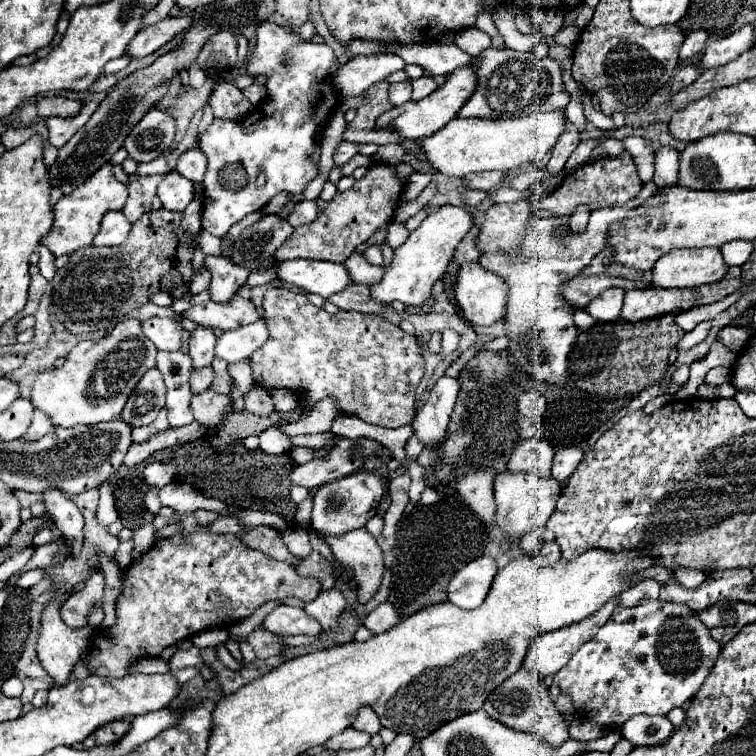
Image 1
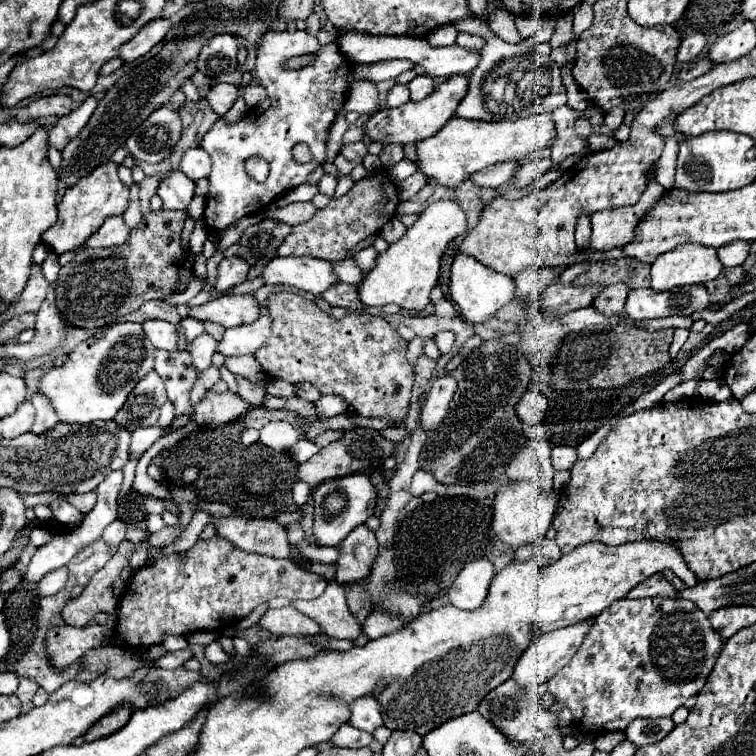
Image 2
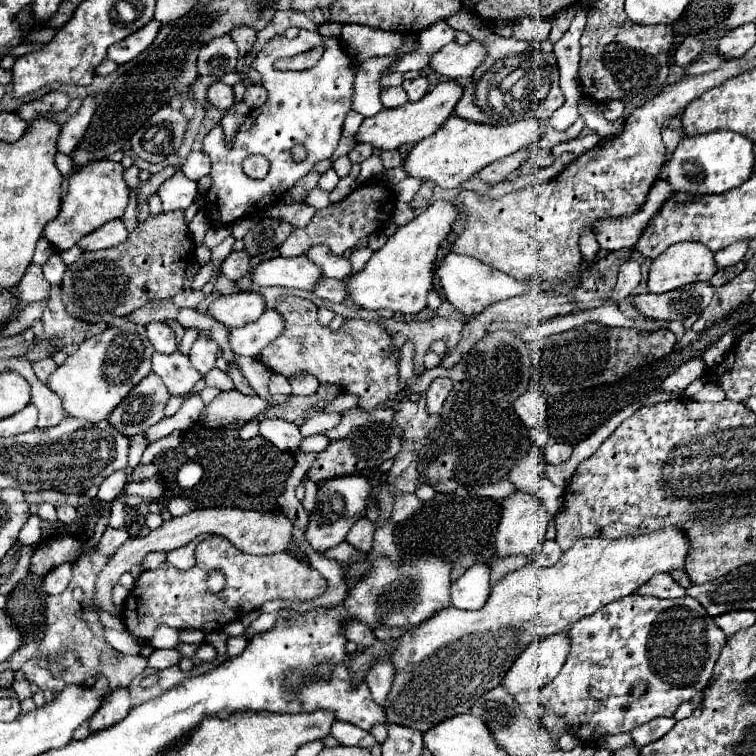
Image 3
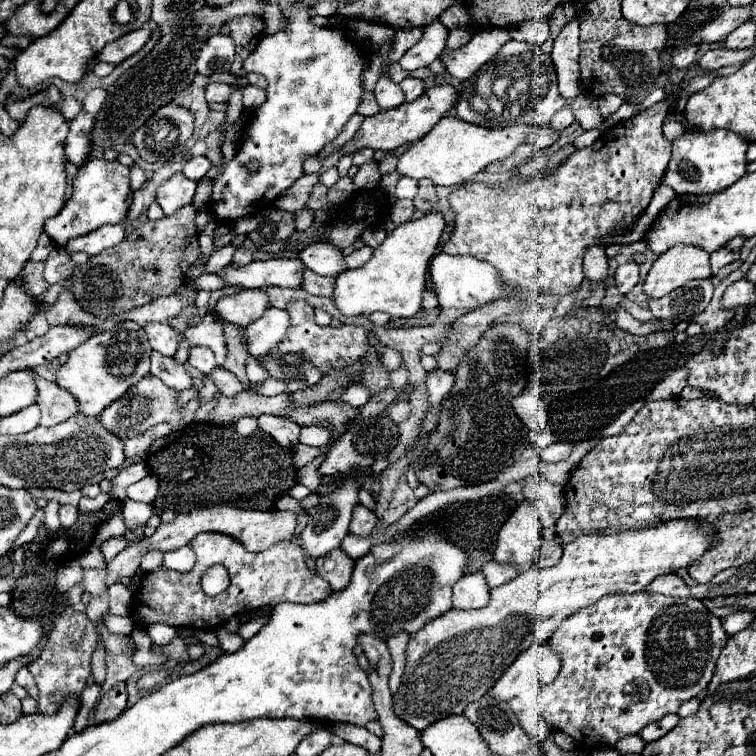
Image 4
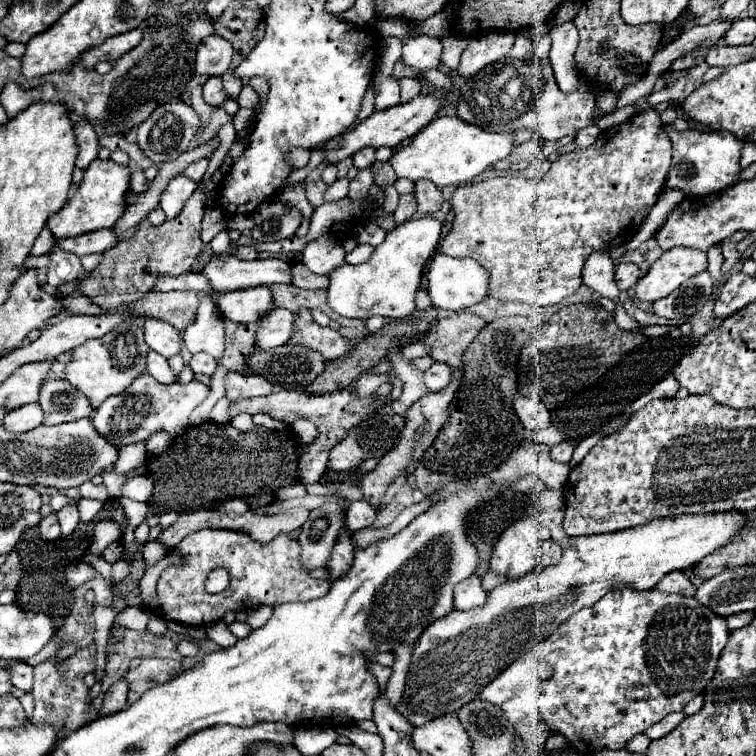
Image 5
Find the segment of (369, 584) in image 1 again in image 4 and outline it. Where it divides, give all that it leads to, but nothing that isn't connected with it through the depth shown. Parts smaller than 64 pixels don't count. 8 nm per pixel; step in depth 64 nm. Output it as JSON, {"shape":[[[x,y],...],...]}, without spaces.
{"shape":[[[358,506],[354,510],[354,516],[352,516],[352,522],[350,522],[350,534],[354,536],[362,536],[362,538],[368,538],[370,532],[374,530],[378,518],[374,512],[366,510],[364,506]]]}

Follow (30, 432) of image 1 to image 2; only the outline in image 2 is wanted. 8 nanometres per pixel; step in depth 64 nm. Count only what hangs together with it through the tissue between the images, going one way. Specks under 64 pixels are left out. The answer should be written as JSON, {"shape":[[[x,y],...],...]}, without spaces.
{"shape":[[[34,394],[34,396],[32,396],[32,404],[34,404],[34,408],[36,408],[36,420],[34,420],[30,432],[34,432],[34,434],[44,434],[46,430],[54,428],[54,424],[58,422],[58,416],[56,416],[56,412],[52,410],[52,406],[48,404],[48,400],[44,400],[42,394]]]}

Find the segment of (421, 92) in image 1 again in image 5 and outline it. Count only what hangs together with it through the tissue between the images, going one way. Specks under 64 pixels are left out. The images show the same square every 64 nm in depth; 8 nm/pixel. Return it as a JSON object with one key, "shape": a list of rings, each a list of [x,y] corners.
{"shape":[[[402,78],[400,80],[400,90],[402,90],[402,102],[410,102],[420,94],[420,80],[418,78]]]}

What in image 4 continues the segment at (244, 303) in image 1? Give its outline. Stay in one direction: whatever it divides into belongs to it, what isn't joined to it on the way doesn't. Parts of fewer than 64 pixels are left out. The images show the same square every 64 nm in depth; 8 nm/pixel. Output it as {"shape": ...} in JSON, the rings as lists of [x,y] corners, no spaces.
{"shape":[[[240,290],[232,296],[222,296],[214,306],[214,314],[228,324],[244,328],[258,320],[266,308],[268,294],[264,290]]]}

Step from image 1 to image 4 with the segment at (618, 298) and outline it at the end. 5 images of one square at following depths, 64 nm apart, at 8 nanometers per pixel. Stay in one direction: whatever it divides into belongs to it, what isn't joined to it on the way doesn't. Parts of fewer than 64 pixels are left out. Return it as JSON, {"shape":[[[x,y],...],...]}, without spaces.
{"shape":[[[626,262],[622,266],[618,266],[616,270],[616,288],[622,296],[626,296],[640,280],[640,270],[636,262]]]}

